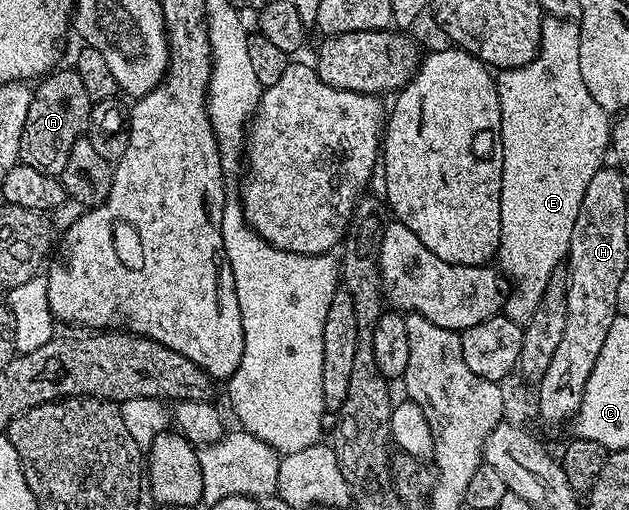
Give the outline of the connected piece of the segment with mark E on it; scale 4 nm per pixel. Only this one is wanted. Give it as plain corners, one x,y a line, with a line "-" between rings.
546,16
542,22
538,56
519,68
499,71
496,83
504,154
500,186
500,246
496,264
512,285
512,294
504,300
504,315
524,326
532,318
536,306
540,306
540,298
546,293
546,283
569,257
572,226
576,226
576,214
580,214
584,190
588,190
592,174
607,163
612,148
612,120
600,102
588,94
588,86
584,86
584,74
580,74
580,30
573,20

